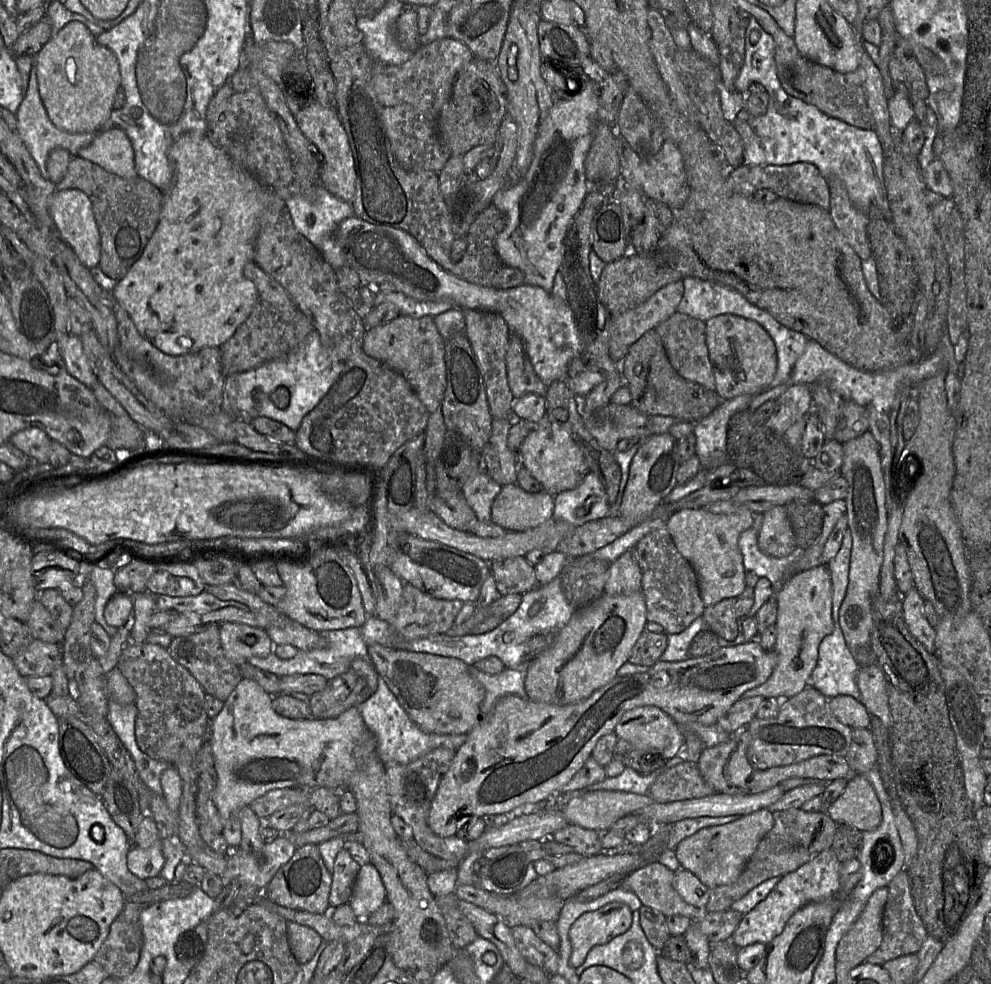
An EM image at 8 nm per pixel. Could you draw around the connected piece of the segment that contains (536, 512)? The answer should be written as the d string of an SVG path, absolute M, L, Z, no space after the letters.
M517 483L504 485L493 501L491 521L512 531L534 528L553 517L554 496L543 489L538 493L527 492Z

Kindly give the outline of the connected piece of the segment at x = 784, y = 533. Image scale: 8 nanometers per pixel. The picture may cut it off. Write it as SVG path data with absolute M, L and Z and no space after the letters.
M777 505L763 514L758 530L758 547L766 555L781 558L797 547L794 533L784 505Z

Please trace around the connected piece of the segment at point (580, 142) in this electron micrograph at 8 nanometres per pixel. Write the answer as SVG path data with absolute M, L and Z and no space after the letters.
M588 75L580 91L571 98L555 98L545 120L542 122L534 143L531 165L518 184L501 188L490 204L496 206L506 218L502 232L495 240L495 249L504 266L515 267L525 275L525 284L553 292L554 278L564 257L564 237L567 228L581 208L589 193L584 162L594 137L594 126L600 103L600 87Z

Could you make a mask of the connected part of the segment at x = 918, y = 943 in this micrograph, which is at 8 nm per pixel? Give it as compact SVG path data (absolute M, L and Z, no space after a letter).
M903 870L897 873L887 887L889 892L882 918L882 942L879 948L866 959L866 962L875 965L883 965L900 956L917 954L928 936L915 909L910 880L906 871Z

